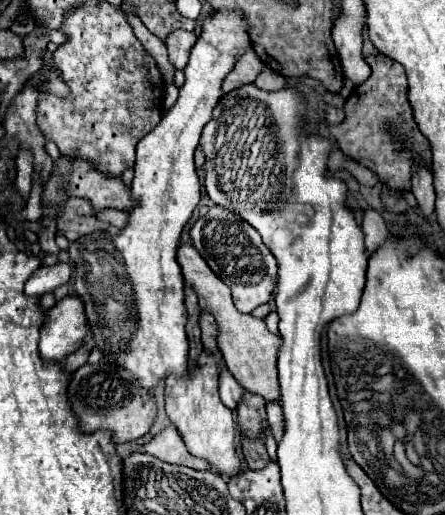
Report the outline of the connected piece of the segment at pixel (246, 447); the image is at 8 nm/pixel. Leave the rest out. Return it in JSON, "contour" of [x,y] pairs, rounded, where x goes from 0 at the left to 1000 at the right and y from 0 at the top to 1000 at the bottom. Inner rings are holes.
{"contour":[[[546,850],[542,874],[546,874],[551,901],[555,901],[564,913],[587,913],[587,909],[596,909],[596,905],[604,901],[604,885],[600,885],[596,862],[587,862],[587,858],[578,858],[578,854],[555,854],[555,850]]]}

